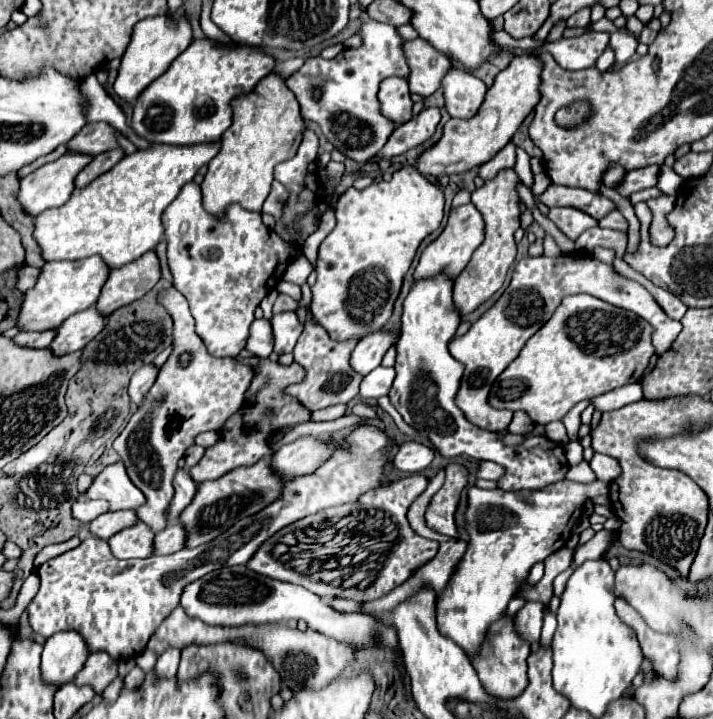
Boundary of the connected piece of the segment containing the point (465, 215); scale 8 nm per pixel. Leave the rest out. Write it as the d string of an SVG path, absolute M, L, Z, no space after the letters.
M468 203L452 209L448 217L448 225L440 233L440 237L422 251L418 259L418 267L414 269L414 281L436 277L436 275L446 275L448 279L456 279L458 273L470 261L476 247L482 243L482 239L484 239L484 221L482 221L482 215L476 211L476 207Z

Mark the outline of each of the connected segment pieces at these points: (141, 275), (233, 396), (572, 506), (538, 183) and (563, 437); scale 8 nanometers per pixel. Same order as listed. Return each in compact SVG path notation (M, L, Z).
M148 251L142 259L134 263L126 263L118 271L110 271L106 285L102 287L102 295L96 303L102 315L110 315L124 303L132 303L134 299L144 297L160 279L160 261L156 251Z
M174 287L158 293L158 303L166 307L174 321L174 341L168 361L160 367L156 383L148 391L144 403L130 417L124 431L114 441L114 451L126 465L132 483L146 495L146 503L138 507L140 521L158 533L166 527L166 509L174 497L172 479L178 469L178 461L186 449L194 445L198 433L218 431L244 403L246 391L254 377L250 365L244 365L230 357L212 357L202 339L194 331L194 319L182 293Z
M562 479L538 491L510 493L470 487L468 507L464 511L468 547L448 585L436 597L438 631L460 645L468 655L474 655L486 637L486 629L502 617L532 565L566 545L586 499L608 494L609 485L600 480L574 483Z
M546 173L536 174L533 178L534 183L531 190L534 195L541 195L551 184L551 179Z
M554 421L544 426L544 433L548 439L566 445L568 441L567 431L561 421Z

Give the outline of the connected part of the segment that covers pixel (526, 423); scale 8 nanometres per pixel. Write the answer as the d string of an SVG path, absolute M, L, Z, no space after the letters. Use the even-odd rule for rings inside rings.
M516 411L512 417L512 423L508 425L508 433L518 433L518 435L528 435L534 431L532 419L524 411Z

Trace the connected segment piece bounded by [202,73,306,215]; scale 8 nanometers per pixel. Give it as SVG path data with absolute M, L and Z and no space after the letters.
M274 73L264 77L254 91L234 99L232 109L232 125L222 135L222 147L208 163L202 181L204 209L212 215L222 215L230 203L240 203L244 209L262 209L274 181L274 167L296 153L306 129L294 93L286 87L284 77Z

